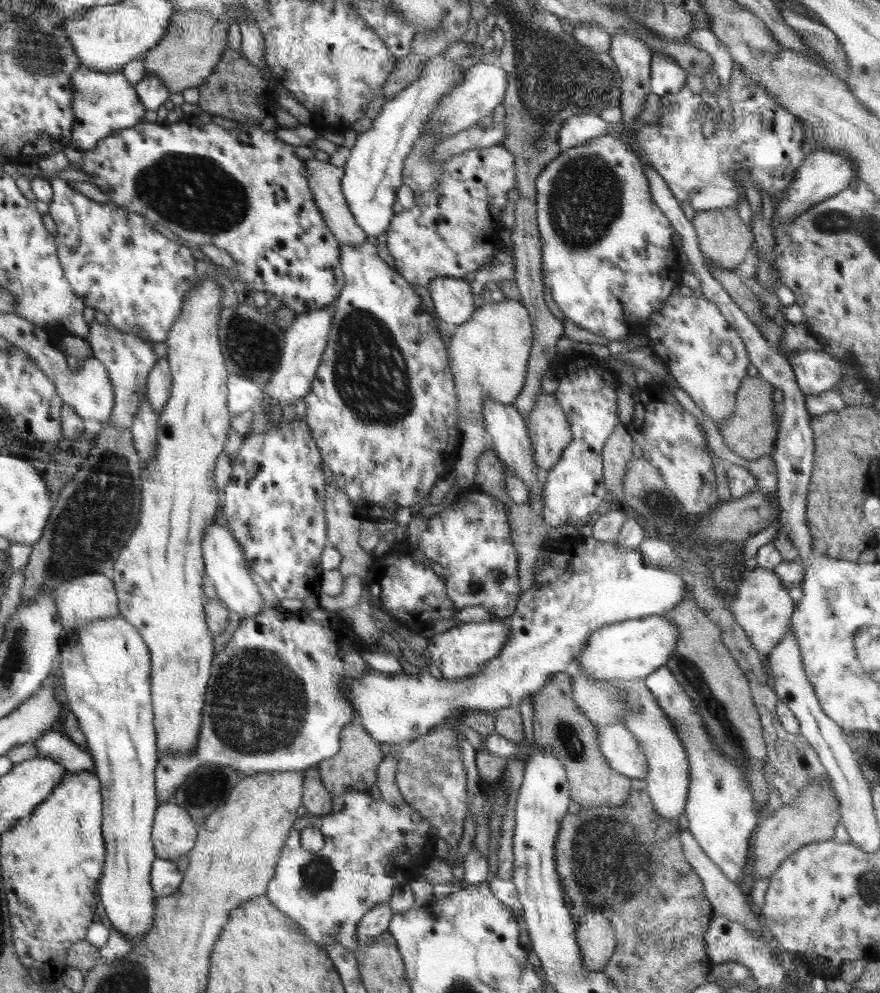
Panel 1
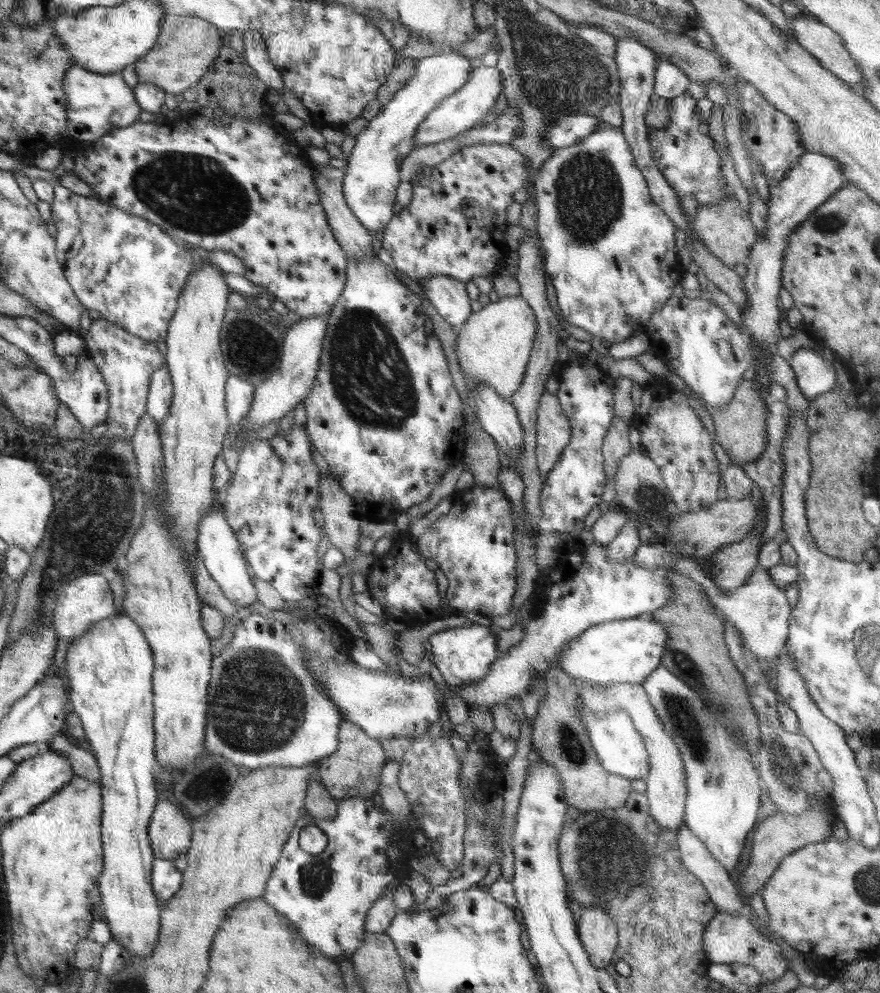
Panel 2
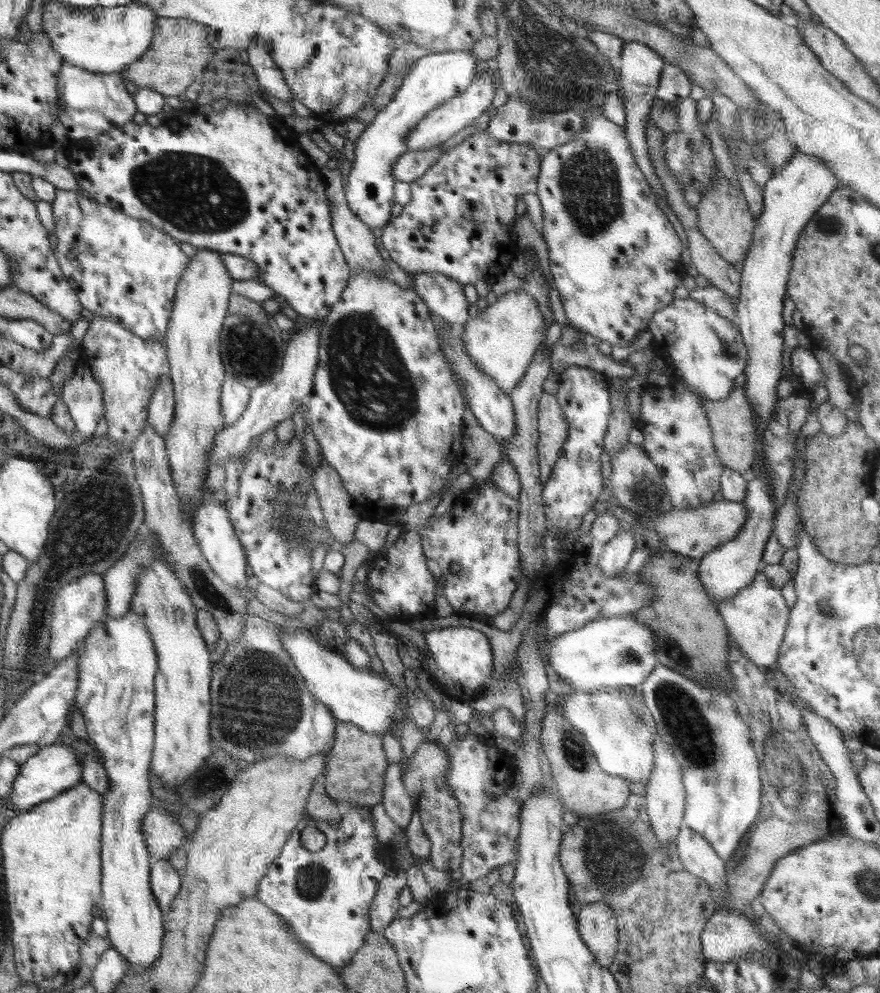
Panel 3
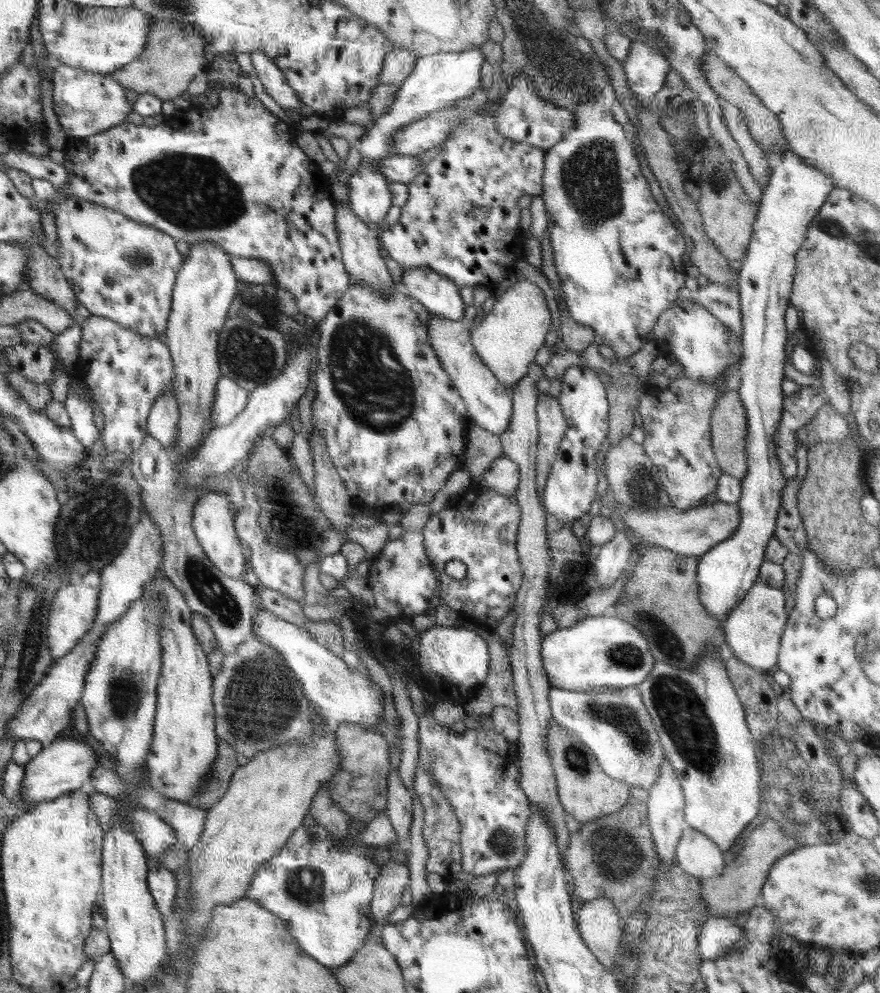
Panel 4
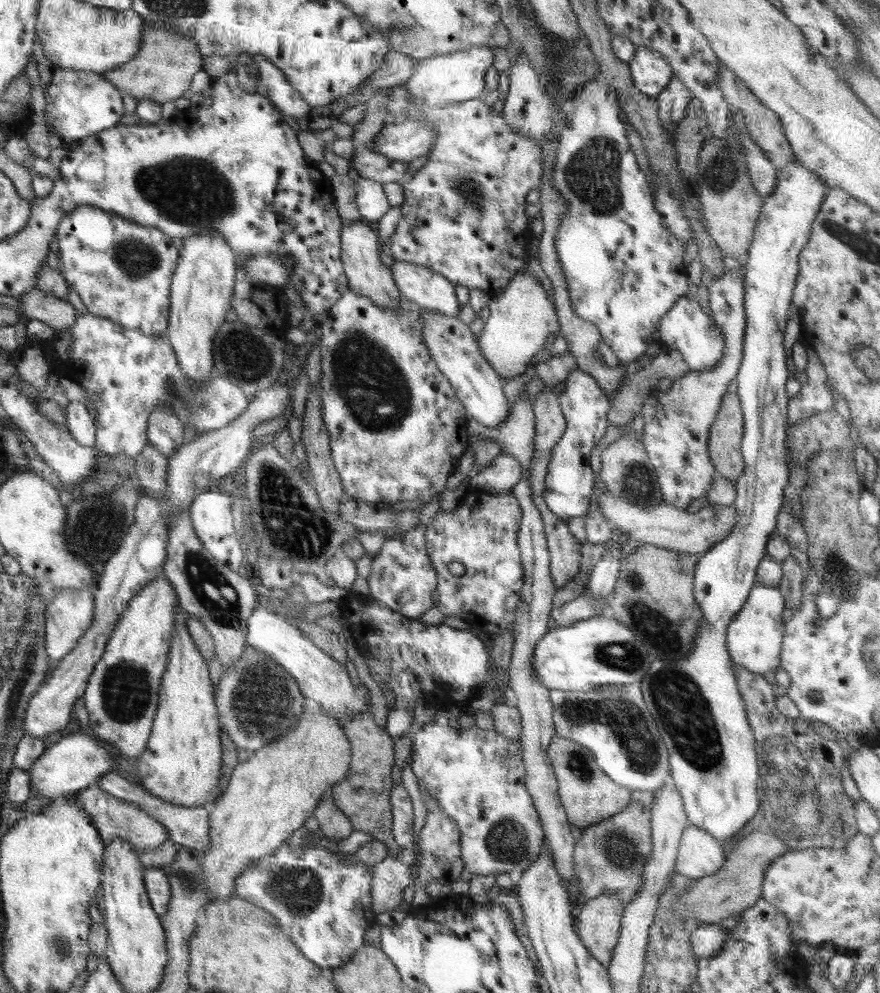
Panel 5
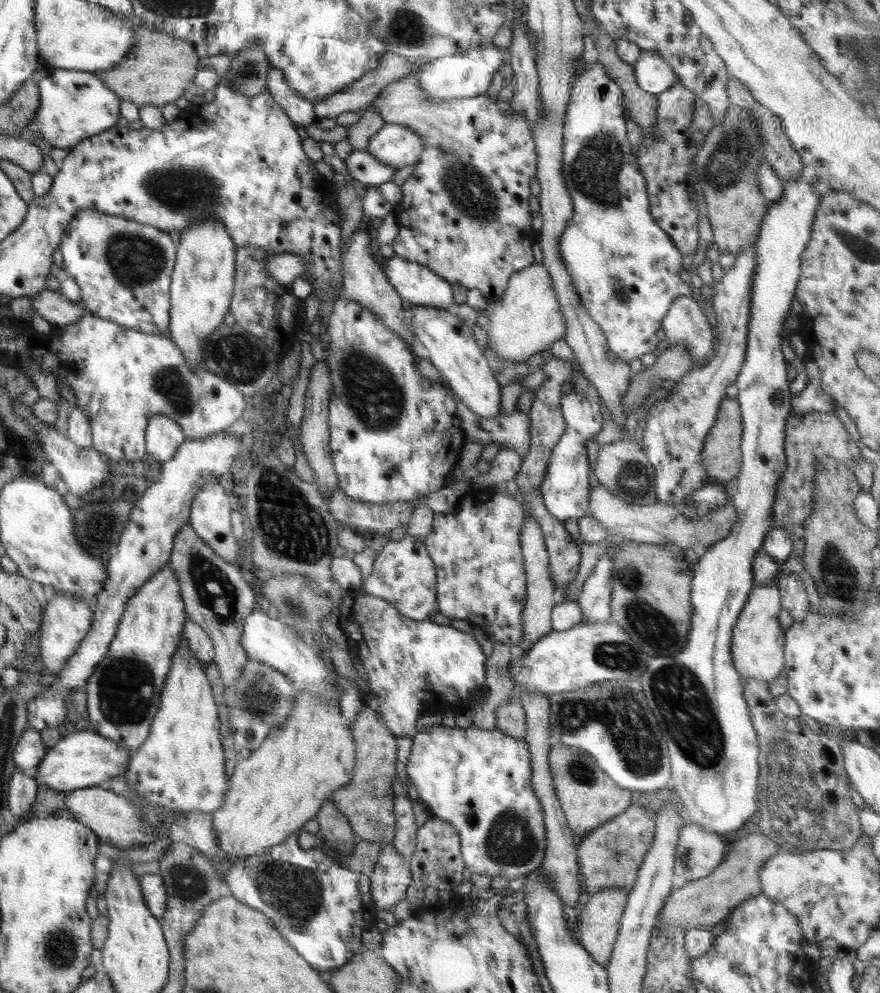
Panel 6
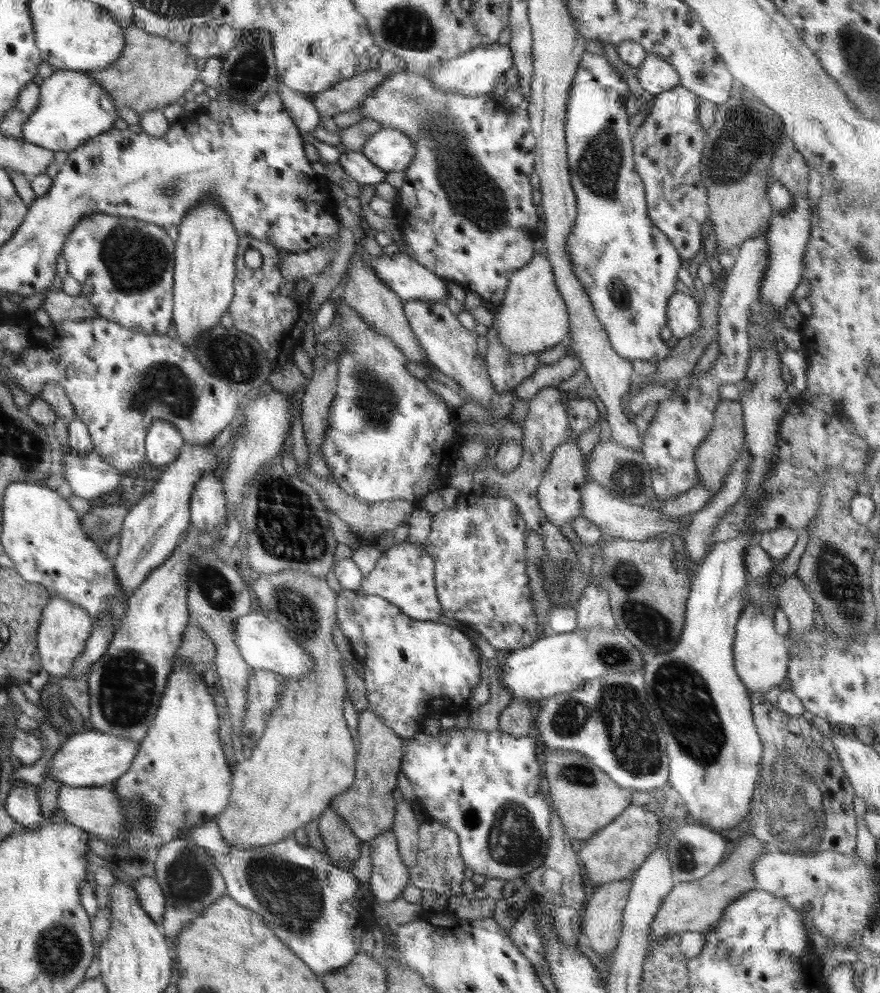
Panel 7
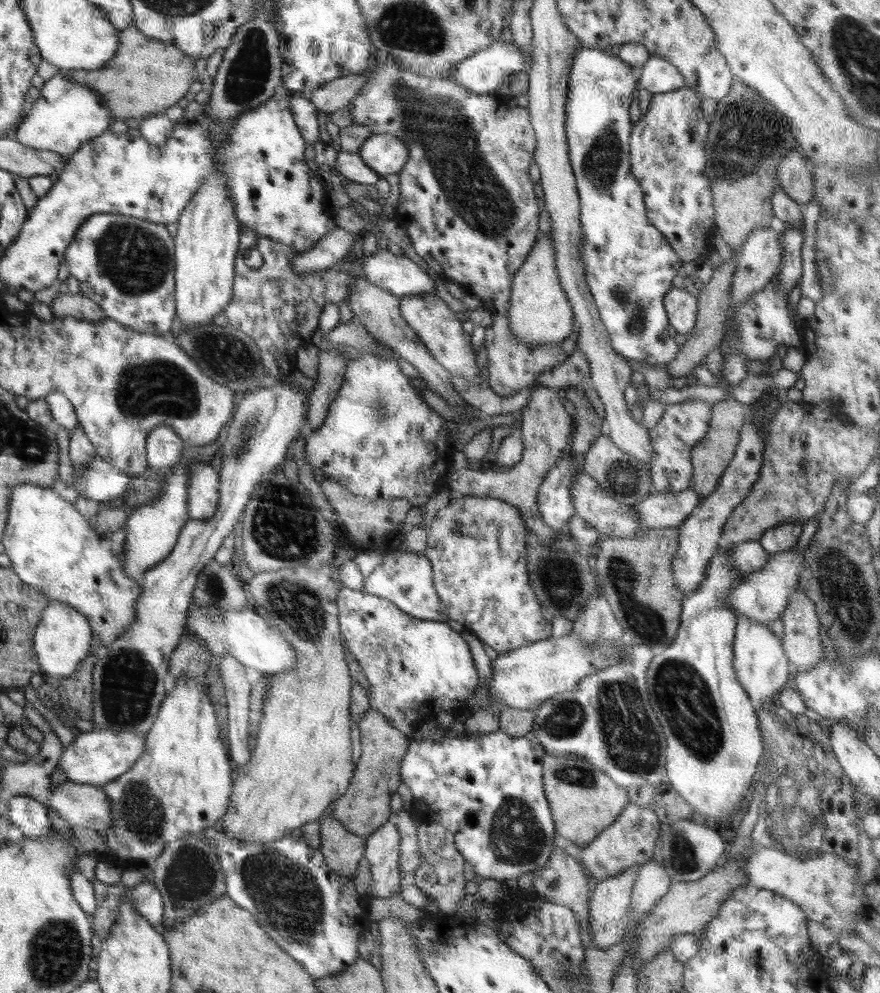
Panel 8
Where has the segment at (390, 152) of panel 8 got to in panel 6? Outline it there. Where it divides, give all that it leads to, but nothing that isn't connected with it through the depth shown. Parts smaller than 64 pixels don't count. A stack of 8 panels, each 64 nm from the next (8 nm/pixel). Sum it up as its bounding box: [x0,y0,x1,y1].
[366,123,424,169]

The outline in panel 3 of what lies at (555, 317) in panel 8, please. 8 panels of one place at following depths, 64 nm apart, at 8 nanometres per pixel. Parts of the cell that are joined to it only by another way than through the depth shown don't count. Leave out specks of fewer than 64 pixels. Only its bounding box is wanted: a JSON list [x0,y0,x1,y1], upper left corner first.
[464,284,545,394]

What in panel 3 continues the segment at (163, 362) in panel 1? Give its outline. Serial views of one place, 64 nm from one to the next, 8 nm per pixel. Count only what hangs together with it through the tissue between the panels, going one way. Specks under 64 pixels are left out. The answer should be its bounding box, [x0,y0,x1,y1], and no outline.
[147,375,175,437]

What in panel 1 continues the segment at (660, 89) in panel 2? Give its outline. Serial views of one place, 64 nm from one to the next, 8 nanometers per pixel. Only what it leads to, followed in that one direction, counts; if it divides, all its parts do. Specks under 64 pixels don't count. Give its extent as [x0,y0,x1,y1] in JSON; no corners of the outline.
[651,49,688,97]

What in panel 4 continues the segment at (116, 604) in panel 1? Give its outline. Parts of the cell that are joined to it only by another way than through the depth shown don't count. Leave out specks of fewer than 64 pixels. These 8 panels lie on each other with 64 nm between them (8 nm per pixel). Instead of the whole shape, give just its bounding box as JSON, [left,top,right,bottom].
[49,571,101,662]

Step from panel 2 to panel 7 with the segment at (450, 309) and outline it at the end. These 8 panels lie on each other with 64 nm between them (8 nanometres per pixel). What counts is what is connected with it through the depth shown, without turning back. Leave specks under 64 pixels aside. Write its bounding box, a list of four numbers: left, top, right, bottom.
[370,253,450,302]

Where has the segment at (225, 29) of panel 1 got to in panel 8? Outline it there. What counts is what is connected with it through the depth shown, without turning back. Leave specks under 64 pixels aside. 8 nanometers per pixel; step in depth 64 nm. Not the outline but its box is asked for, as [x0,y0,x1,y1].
[67,24,201,122]

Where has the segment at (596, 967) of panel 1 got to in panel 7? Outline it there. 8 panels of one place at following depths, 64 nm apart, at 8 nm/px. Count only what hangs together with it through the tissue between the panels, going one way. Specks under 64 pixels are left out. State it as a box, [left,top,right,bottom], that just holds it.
[581,878,633,955]

